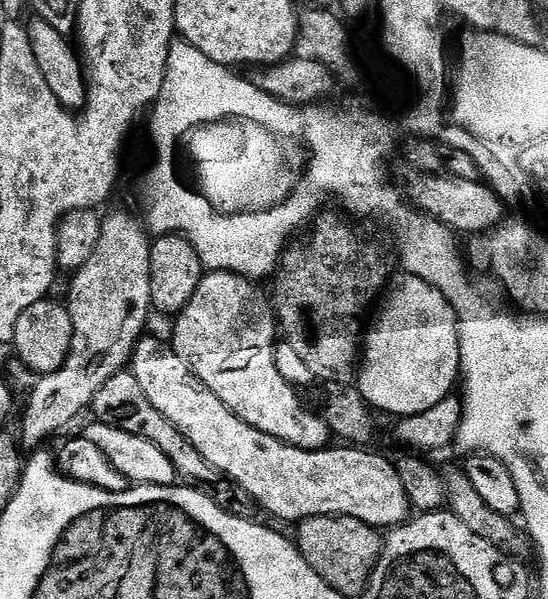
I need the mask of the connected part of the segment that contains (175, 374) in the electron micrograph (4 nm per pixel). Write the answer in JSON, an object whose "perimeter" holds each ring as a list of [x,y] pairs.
{"perimeter":[[[141,339],[136,345],[130,361],[130,371],[134,378],[138,378],[138,386],[142,386],[146,398],[150,398],[150,406],[154,406],[154,410],[158,410],[162,418],[169,420],[192,443],[194,450],[202,454],[211,468],[249,492],[263,511],[265,508],[270,515],[277,516],[280,520],[292,520],[291,522],[309,520],[315,516],[358,518],[358,522],[366,522],[366,526],[377,530],[398,528],[409,519],[410,505],[393,461],[360,446],[329,446],[318,452],[306,452],[270,438],[254,430],[254,426],[239,420],[198,377],[192,375],[186,362],[182,362],[182,358],[178,358],[175,352],[165,345],[164,349],[156,340],[148,339]]]}

